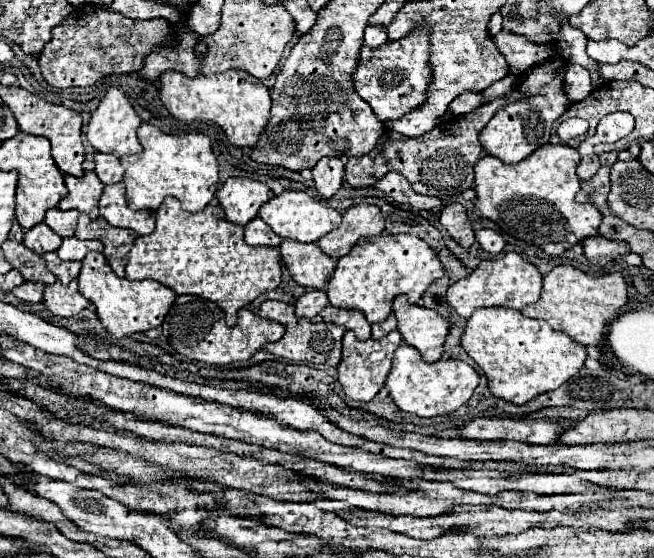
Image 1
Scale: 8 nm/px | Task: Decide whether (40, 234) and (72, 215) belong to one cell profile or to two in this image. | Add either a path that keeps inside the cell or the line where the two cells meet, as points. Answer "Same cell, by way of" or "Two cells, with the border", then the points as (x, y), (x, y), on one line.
Two cells, with the border (44, 222), (48, 226), (50, 226), (50, 228), (54, 230), (56, 234), (59, 234), (63, 239)

